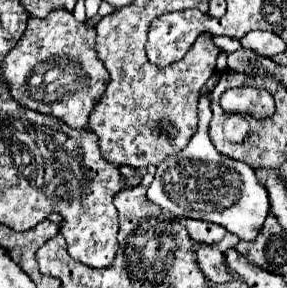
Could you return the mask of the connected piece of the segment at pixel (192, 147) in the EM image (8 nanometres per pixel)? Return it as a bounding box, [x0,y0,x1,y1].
[146,91,270,241]

